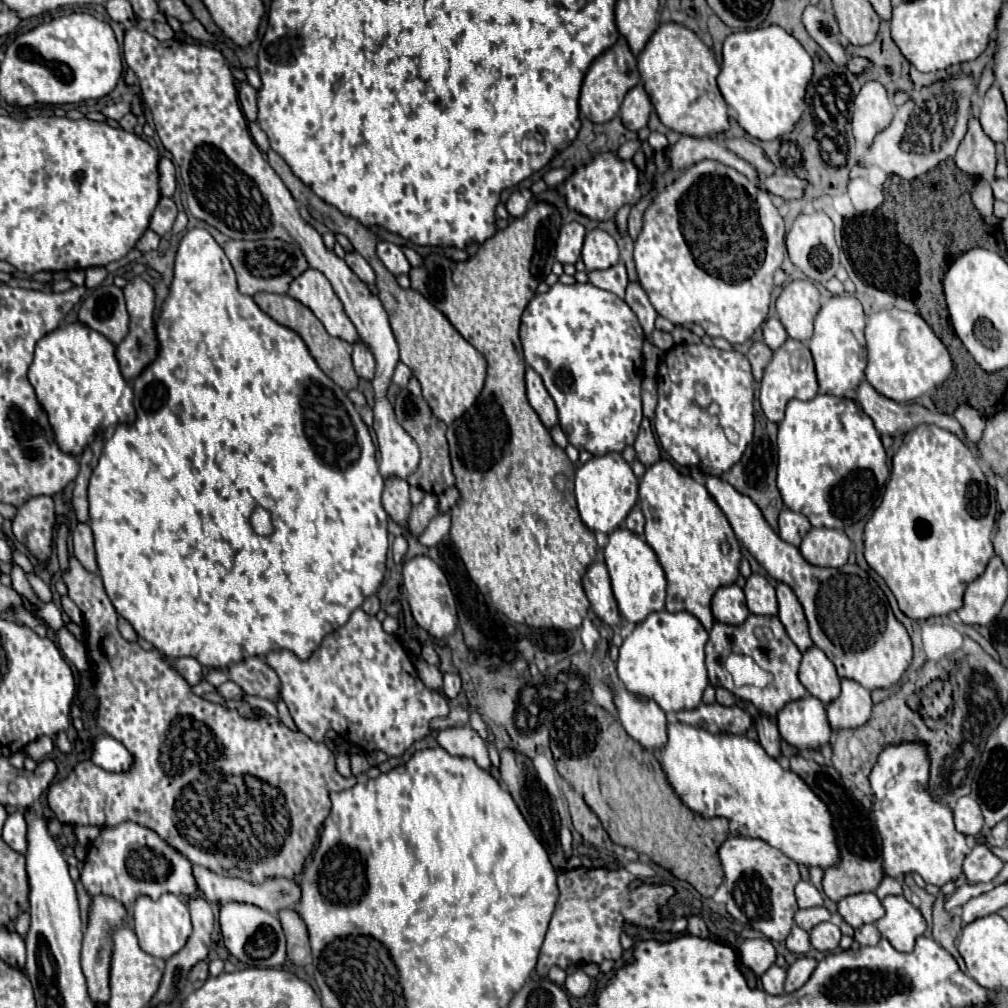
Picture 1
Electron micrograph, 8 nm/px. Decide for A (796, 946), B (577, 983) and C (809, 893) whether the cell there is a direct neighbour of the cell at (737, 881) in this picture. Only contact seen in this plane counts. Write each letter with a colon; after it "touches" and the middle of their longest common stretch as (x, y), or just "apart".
A: touches (789, 933)
B: apart
C: touches (795, 895)

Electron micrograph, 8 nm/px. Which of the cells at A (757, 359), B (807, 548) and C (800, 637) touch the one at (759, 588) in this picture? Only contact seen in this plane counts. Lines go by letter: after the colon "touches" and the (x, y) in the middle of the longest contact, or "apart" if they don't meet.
A: apart
B: apart
C: touches (777, 601)

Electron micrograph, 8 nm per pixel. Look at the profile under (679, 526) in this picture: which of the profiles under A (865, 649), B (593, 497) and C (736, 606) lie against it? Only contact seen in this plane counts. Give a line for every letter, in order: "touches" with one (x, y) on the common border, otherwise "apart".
A: touches (722, 513)
B: touches (638, 490)
C: touches (712, 598)

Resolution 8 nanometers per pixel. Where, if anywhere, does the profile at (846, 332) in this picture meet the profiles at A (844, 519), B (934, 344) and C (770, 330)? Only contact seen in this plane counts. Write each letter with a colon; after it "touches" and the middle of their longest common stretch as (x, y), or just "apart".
A: touches (836, 395)
B: touches (866, 345)
C: apart

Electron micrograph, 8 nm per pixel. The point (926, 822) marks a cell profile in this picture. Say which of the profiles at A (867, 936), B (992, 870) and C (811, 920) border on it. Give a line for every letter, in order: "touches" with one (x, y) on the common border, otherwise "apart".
A: apart
B: touches (964, 860)
C: apart

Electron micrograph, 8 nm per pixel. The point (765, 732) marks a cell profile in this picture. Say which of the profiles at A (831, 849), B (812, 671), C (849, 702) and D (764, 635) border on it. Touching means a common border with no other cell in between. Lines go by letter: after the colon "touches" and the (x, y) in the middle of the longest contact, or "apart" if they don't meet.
A: touches (766, 751)
B: apart
C: apart
D: touches (768, 715)

